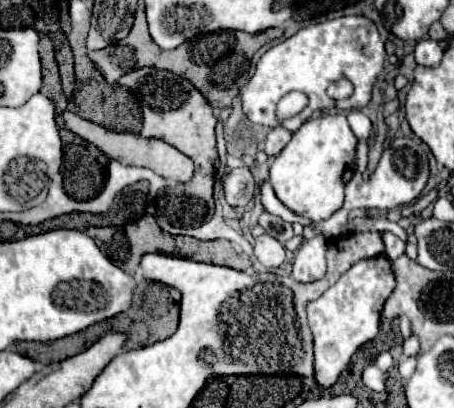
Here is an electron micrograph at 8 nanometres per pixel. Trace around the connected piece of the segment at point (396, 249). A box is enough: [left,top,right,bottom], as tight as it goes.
[382,232,404,260]

